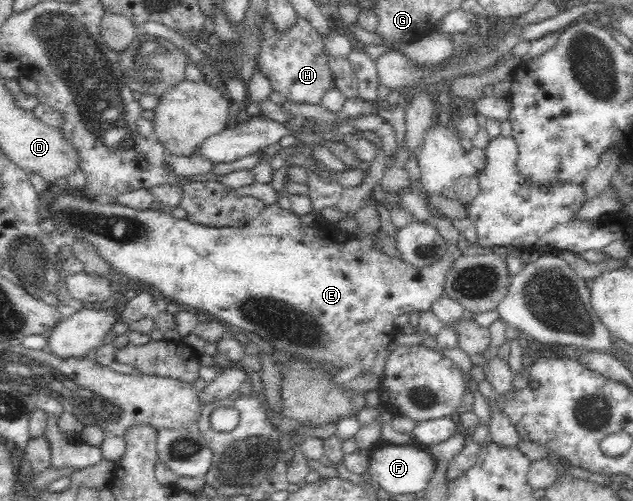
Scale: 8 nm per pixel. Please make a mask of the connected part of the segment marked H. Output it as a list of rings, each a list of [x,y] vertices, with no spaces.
[[[299,17],[286,32],[277,34],[273,22],[267,18],[262,23],[260,38],[258,70],[269,78],[272,91],[281,93],[291,102],[315,105],[321,103],[326,91],[336,88],[333,72],[323,52],[323,40],[318,30],[309,24],[309,20]]]

